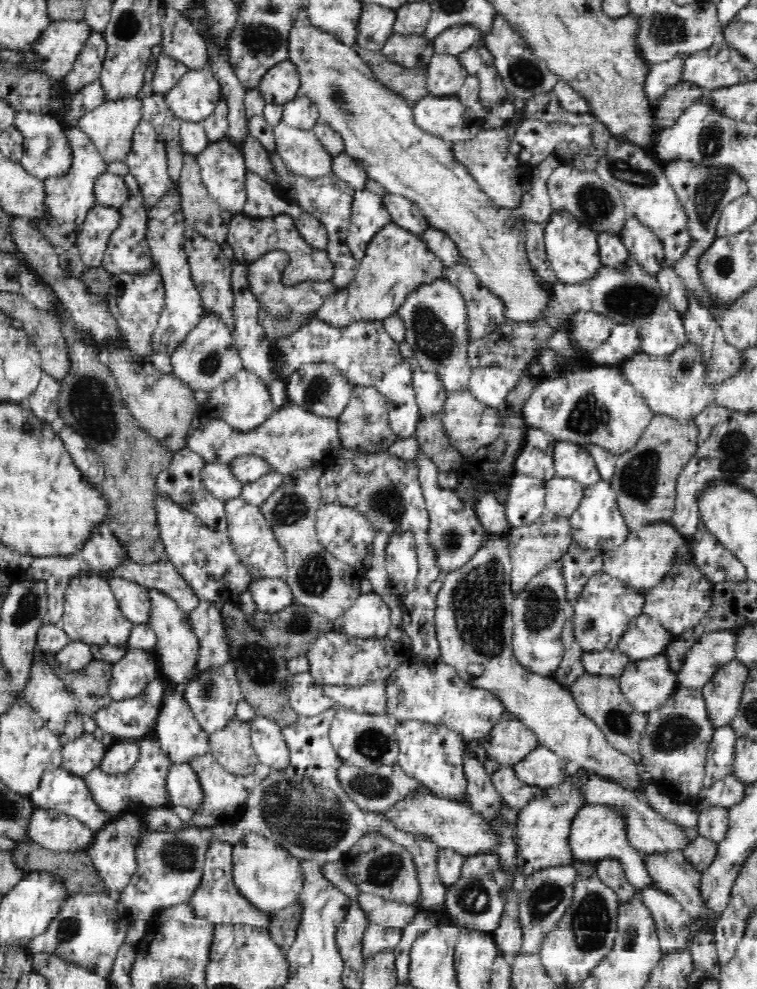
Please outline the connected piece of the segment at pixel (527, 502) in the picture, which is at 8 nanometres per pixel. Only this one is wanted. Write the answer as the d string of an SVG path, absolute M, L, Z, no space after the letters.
M513 472L508 478L505 515L510 527L534 524L545 512L545 481Z

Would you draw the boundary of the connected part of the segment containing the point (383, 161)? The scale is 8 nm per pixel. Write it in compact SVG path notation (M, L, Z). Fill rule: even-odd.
M305 16L300 17L295 24L289 48L289 59L299 68L300 73L301 86L297 96L308 96L314 101L320 120L329 124L341 136L344 152L360 162L366 176L379 182L388 192L411 200L422 219L448 233L484 285L508 302L508 317L511 321L524 321L538 313L550 295L542 292L532 275L520 231L504 227L508 211L502 211L496 205L488 203L488 197L480 192L474 179L454 159L452 144L416 127L416 123L412 122L410 105L380 84L370 67L352 47L340 44L332 35L310 26Z

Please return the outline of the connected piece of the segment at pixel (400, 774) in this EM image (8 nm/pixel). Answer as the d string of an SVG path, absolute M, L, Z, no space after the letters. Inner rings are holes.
M342 762L336 772L336 781L344 792L344 795L363 812L372 814L380 813L388 809L398 798L404 797L410 788L417 788L420 784L416 779L412 779L404 773L404 770L397 764L391 766L369 766L359 768Z

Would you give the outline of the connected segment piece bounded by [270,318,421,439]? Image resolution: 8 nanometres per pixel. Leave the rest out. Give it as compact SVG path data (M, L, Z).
M312 318L292 333L276 338L271 345L270 364L273 364L276 378L286 382L308 363L330 364L353 386L374 387L386 396L390 425L400 439L416 435L421 412L413 389L413 368L401 354L399 342L390 337L383 323L352 324L341 331Z

